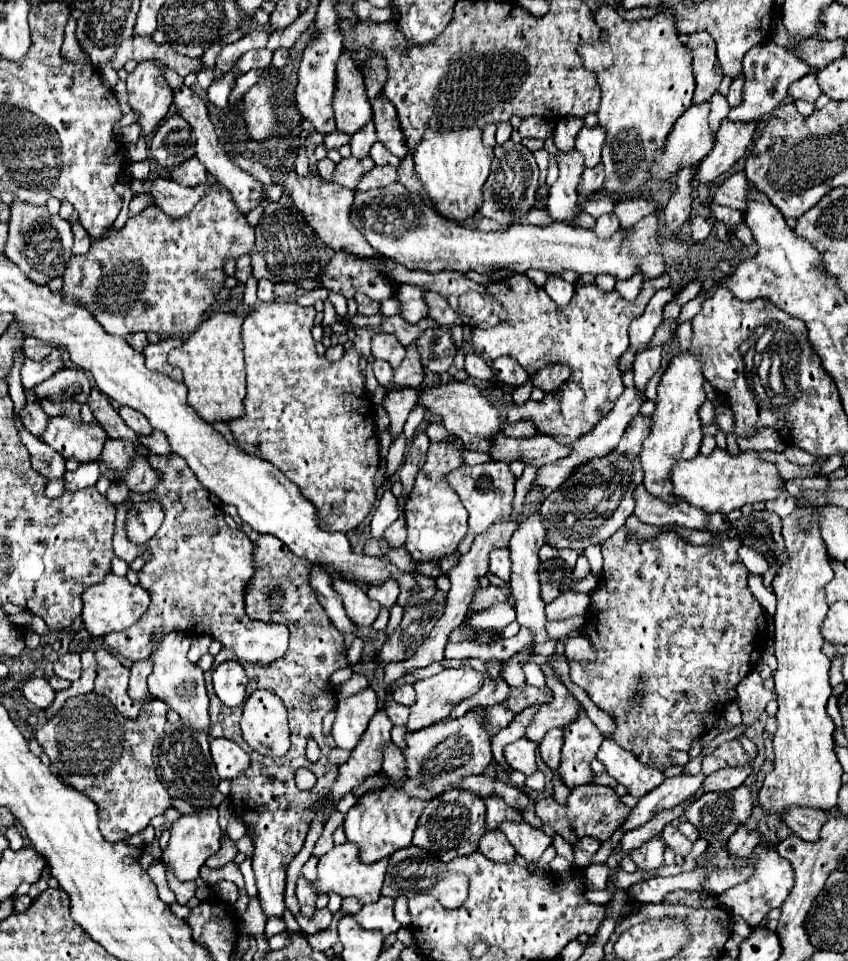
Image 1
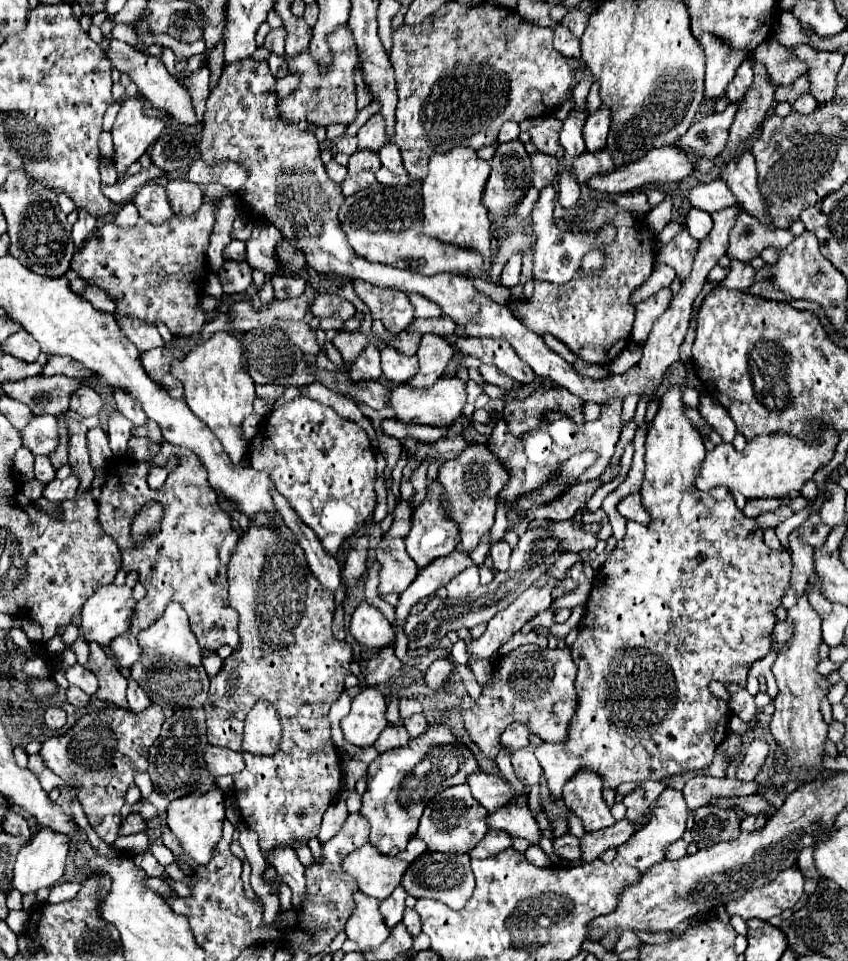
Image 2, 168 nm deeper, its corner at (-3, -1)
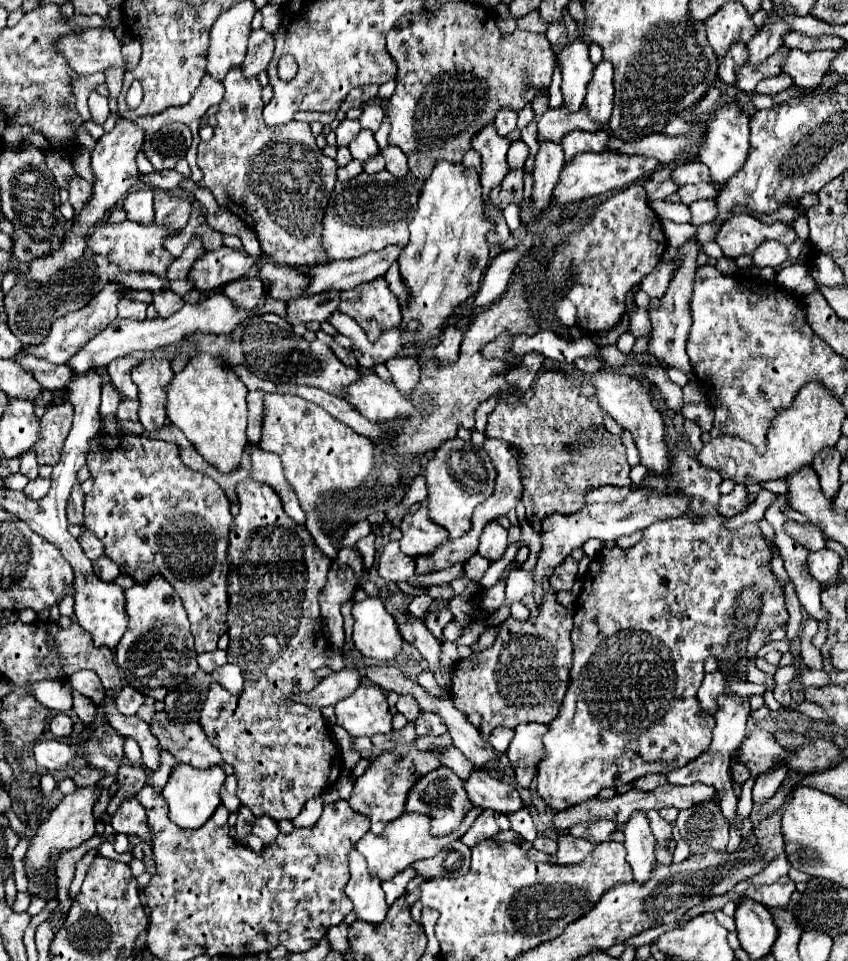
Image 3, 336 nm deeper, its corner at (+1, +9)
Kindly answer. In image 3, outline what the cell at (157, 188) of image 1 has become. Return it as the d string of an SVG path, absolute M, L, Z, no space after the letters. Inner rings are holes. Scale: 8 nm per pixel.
M137 190L129 192L123 200L123 208L127 212L127 220L137 224L153 224L153 192L151 190Z

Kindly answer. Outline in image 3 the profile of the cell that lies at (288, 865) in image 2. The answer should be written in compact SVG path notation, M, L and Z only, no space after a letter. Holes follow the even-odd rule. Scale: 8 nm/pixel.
M257 816L251 824L251 832L257 834L265 844L271 844L279 836L277 822L269 820L269 816Z

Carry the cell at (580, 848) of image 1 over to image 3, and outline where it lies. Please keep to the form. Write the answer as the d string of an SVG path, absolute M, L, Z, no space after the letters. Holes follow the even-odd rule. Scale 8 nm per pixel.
M541 836L541 838L533 840L533 848L537 848L543 854L555 854L557 840L555 838L549 838L549 836Z

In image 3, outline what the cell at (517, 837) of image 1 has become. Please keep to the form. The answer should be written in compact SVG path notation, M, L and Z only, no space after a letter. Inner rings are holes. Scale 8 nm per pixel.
M475 768L475 772L471 772L469 780L463 784L473 806L489 808L501 814L511 814L523 808L523 800L519 798L515 786L493 778L485 768Z

